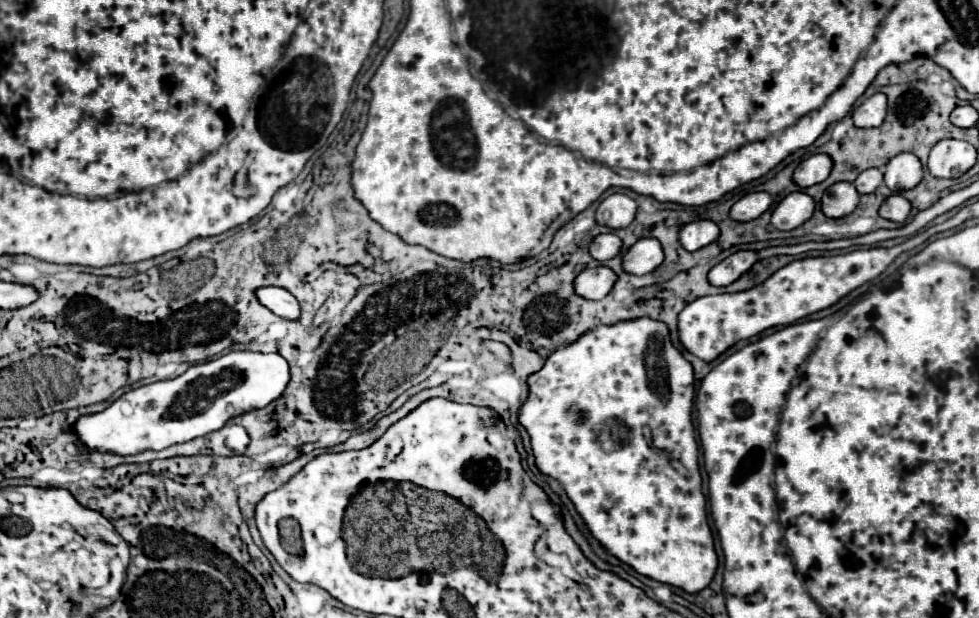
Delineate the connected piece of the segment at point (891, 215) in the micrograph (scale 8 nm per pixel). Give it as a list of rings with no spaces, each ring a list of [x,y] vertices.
[[[891,195],[883,201],[883,205],[879,207],[879,215],[883,219],[889,219],[889,221],[895,221],[895,223],[901,223],[907,219],[911,211],[911,203],[907,199],[903,199],[901,195]]]

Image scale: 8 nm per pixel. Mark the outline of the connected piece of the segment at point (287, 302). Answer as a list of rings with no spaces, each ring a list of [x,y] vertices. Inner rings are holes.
[[[259,287],[255,297],[261,305],[283,319],[299,319],[299,303],[289,291],[281,287]]]

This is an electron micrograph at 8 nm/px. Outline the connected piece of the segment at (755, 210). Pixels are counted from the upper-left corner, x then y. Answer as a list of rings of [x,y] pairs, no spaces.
[[[747,193],[741,197],[729,211],[729,217],[735,221],[753,221],[757,219],[763,211],[769,209],[773,203],[769,193]]]

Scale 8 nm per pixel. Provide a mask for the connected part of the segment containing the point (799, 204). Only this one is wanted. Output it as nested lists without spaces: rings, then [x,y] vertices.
[[[789,193],[779,201],[771,213],[771,225],[781,231],[791,231],[811,219],[815,201],[807,193]]]

